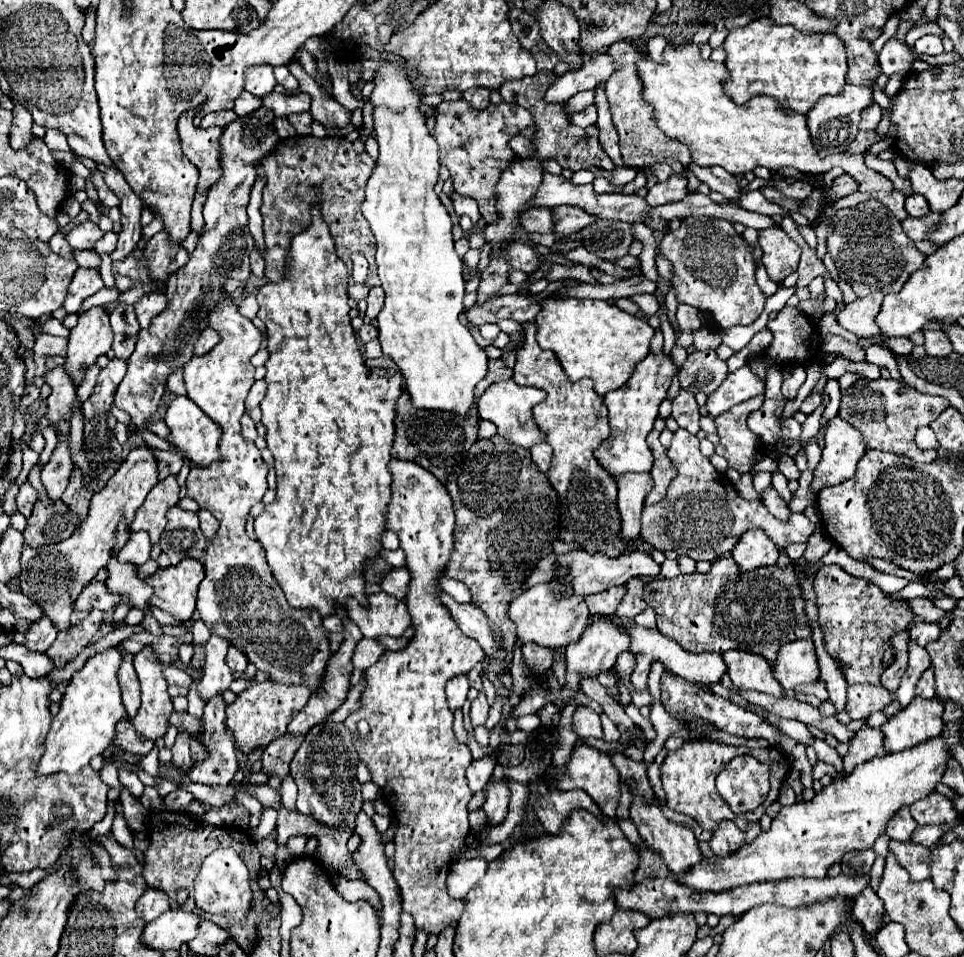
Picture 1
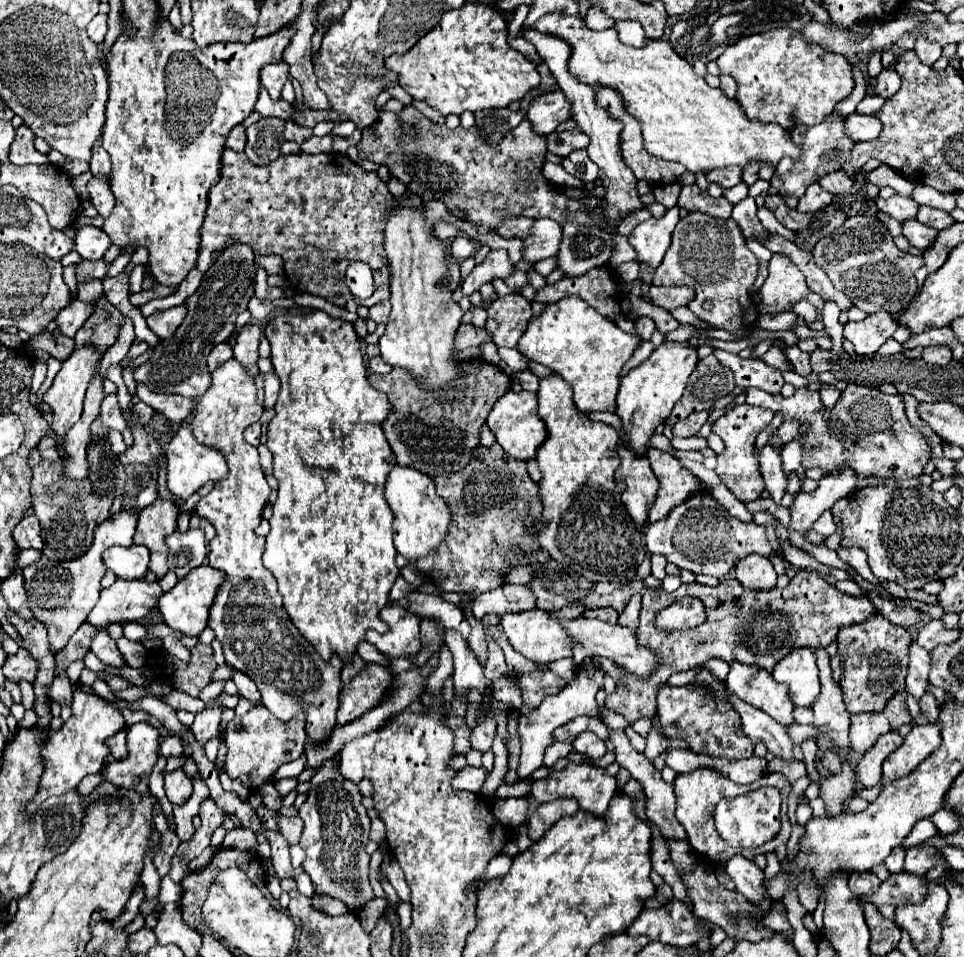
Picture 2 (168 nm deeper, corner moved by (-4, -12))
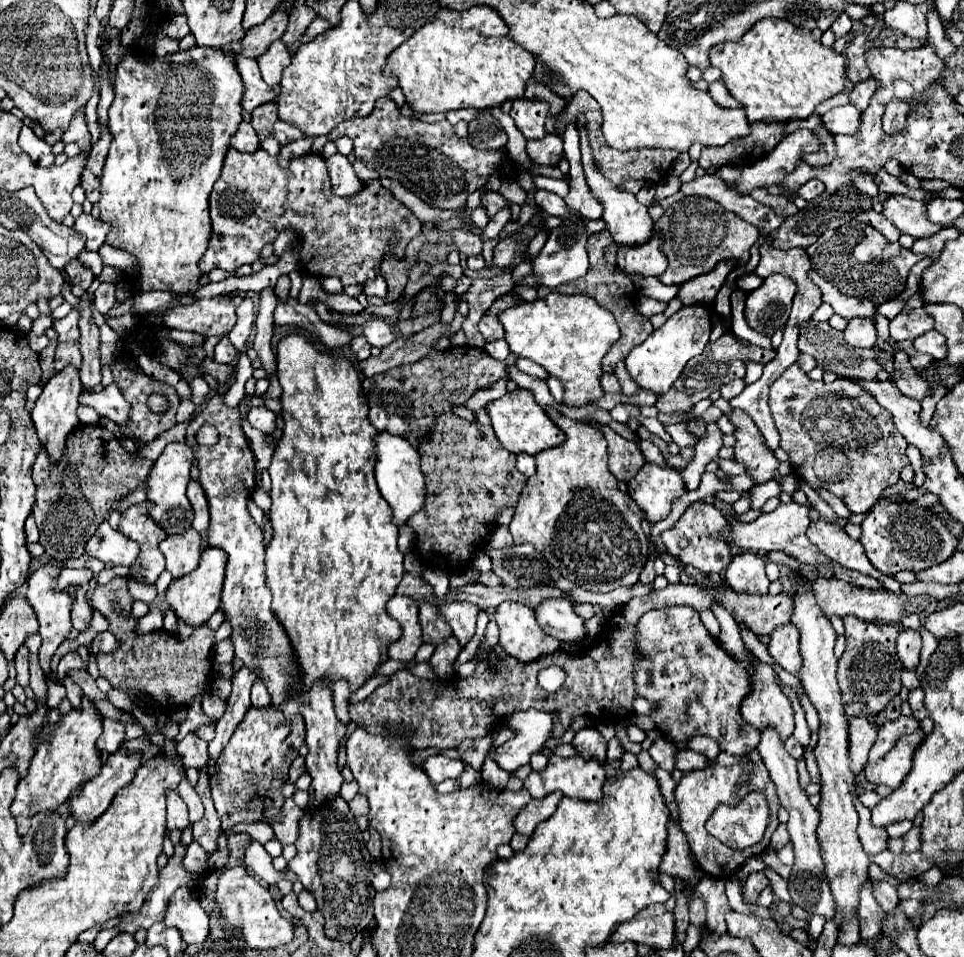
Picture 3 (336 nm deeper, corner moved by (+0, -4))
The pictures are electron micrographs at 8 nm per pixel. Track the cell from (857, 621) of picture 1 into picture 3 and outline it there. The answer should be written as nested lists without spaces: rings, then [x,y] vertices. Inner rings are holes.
[[[845,617],[847,647],[837,667],[837,681],[841,687],[843,707],[849,717],[875,717],[901,691],[901,661],[897,661],[895,641],[899,629],[895,625],[865,623],[857,617]]]

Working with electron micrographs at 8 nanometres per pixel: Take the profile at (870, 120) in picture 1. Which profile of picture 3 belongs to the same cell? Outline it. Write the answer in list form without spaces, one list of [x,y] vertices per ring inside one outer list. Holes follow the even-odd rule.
[[[843,105],[827,111],[823,117],[823,125],[829,133],[837,135],[853,135],[861,127],[861,111],[853,105]]]

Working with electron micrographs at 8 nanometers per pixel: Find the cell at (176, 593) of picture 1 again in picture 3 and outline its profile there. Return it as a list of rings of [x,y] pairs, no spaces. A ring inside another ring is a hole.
[[[207,547],[201,553],[199,567],[191,575],[185,575],[181,579],[173,579],[173,583],[169,585],[169,589],[165,593],[165,601],[175,611],[179,621],[183,621],[185,625],[197,627],[197,625],[203,625],[219,609],[219,597],[221,597],[221,587],[223,587],[223,577],[225,577],[225,565],[227,565],[225,553],[221,549]]]

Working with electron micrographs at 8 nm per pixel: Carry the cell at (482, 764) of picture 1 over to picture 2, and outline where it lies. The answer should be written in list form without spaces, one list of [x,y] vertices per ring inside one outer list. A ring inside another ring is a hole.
[[[463,767],[461,771],[455,773],[451,785],[453,789],[463,789],[463,791],[473,791],[477,793],[481,789],[481,785],[485,783],[487,779],[487,773],[483,767]]]

